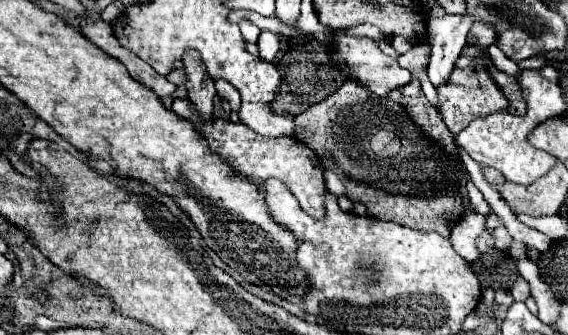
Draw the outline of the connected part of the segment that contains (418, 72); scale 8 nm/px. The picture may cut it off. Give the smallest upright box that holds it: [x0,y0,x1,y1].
[399,40,437,106]

